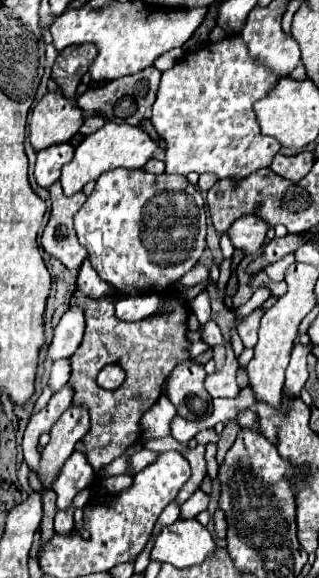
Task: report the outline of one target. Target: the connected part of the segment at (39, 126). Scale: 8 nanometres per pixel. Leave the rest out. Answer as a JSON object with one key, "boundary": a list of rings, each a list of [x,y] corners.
{"boundary":[[[47,92],[33,108],[29,140],[35,150],[69,142],[83,124],[83,110],[61,92]]]}

